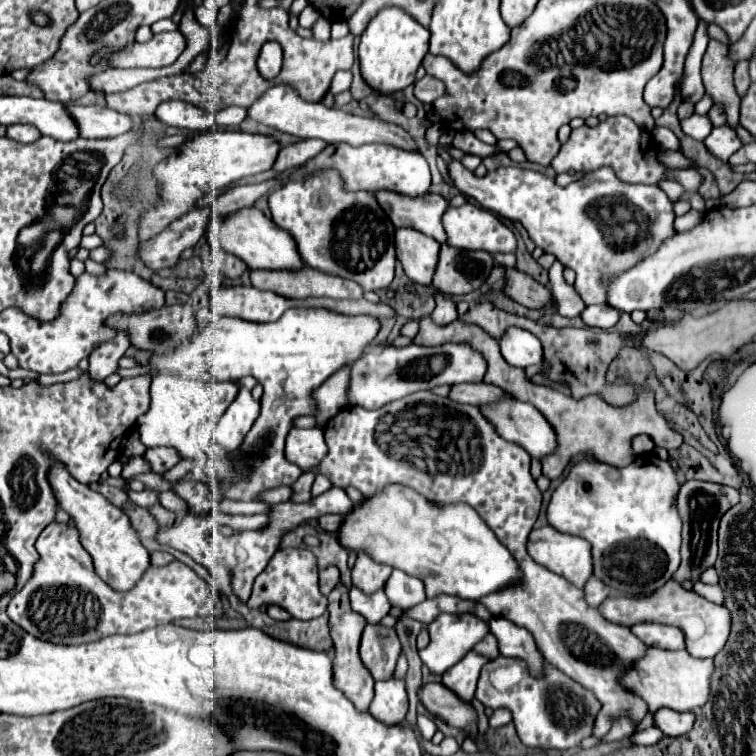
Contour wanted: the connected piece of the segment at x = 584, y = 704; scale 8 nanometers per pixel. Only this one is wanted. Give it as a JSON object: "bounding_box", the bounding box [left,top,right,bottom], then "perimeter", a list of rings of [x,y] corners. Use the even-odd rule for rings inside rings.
{"bounding_box":[476,658,600,748],"perimeter":[[[496,658],[484,666],[478,688],[476,688],[476,700],[480,700],[484,706],[496,710],[496,708],[508,708],[514,716],[516,732],[522,740],[522,744],[532,748],[574,748],[580,744],[582,738],[588,738],[592,734],[596,712],[600,710],[600,702],[594,698],[592,692],[584,690],[580,684],[576,684],[572,678],[550,666],[544,664],[546,676],[536,680],[528,672],[526,663],[518,658]]]}

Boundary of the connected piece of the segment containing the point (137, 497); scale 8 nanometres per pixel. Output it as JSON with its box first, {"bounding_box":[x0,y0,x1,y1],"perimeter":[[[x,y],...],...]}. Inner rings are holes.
{"bounding_box":[126,490,158,506],"perimeter":[[[126,490],[126,494],[128,494],[128,498],[134,502],[134,504],[138,504],[138,506],[152,506],[152,504],[156,504],[158,502],[158,496],[156,496],[156,492],[150,492],[150,490],[142,490],[142,492],[132,492],[132,490]]]}

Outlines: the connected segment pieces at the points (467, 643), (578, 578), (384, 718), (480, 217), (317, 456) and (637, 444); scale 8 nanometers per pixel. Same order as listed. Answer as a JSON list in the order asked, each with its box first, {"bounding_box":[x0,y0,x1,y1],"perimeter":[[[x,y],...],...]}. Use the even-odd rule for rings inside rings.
[{"bounding_box":[420,614,488,674],"perimeter":[[[440,614],[428,624],[430,644],[420,650],[420,658],[434,674],[444,674],[488,632],[488,624],[474,614]]]},{"bounding_box":[526,526,592,588],"perimeter":[[[544,526],[530,532],[526,550],[534,562],[564,576],[576,588],[584,588],[584,582],[592,576],[590,544],[584,538]]]},{"bounding_box":[370,678,408,726],"perimeter":[[[390,678],[386,682],[376,682],[374,688],[376,688],[376,696],[370,704],[370,714],[380,722],[384,722],[386,726],[402,724],[408,712],[404,682]]]},{"bounding_box":[444,202,516,254],"perimeter":[[[470,202],[462,204],[462,206],[448,206],[448,210],[444,212],[444,232],[448,234],[448,244],[462,248],[462,250],[486,250],[490,254],[496,252],[516,252],[516,238],[512,234],[512,230],[508,226],[504,226],[496,214],[474,206]]]},{"bounding_box":[286,428,328,472],"perimeter":[[[292,428],[286,438],[286,458],[302,468],[302,472],[316,470],[320,466],[324,454],[328,454],[324,434],[320,428]]]},{"bounding_box":[632,436,654,454],"perimeter":[[[636,436],[634,442],[632,442],[632,448],[634,448],[636,454],[646,454],[646,452],[654,450],[654,442],[648,436]]]}]

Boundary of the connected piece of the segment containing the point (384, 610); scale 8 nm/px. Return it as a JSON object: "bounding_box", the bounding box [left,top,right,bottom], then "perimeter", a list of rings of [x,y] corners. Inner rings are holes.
{"bounding_box":[350,588,390,624],"perimeter":[[[352,588],[350,590],[350,606],[358,614],[362,614],[370,624],[378,624],[390,610],[390,604],[388,604],[384,590],[376,592],[372,596],[366,596],[358,588]]]}

